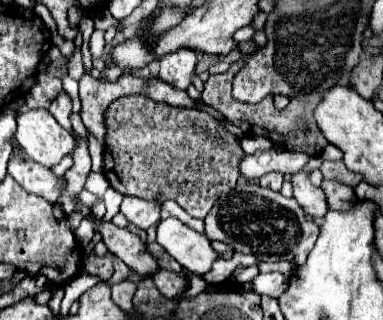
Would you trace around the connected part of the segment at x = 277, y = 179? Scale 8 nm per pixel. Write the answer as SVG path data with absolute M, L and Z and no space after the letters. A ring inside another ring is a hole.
M270 172L270 174L266 174L266 176L262 176L258 180L260 186L270 188L270 190L276 190L276 192L282 188L282 182L284 182L284 174L278 174L278 172Z

